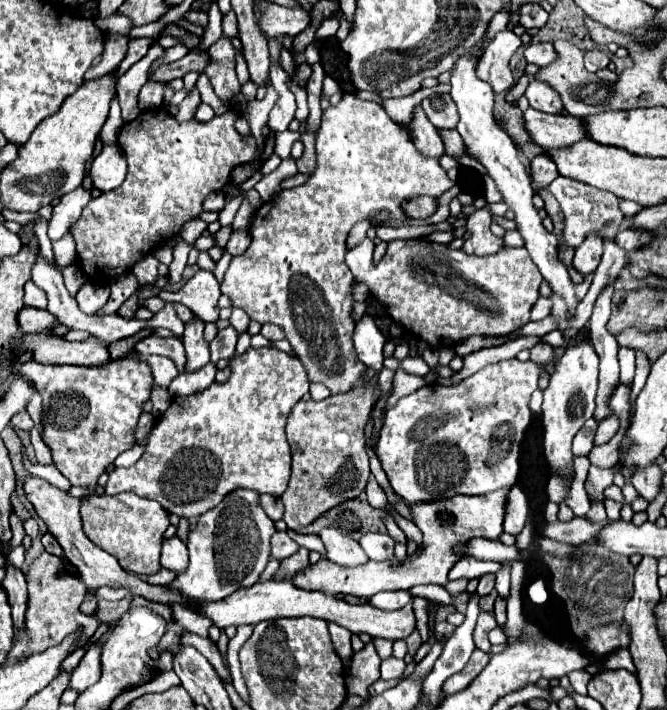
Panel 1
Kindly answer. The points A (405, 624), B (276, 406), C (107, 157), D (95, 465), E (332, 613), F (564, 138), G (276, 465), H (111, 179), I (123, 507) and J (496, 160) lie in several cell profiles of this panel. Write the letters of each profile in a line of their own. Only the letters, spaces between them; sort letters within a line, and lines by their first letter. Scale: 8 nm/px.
A E
B G
C H
D
F
I
J

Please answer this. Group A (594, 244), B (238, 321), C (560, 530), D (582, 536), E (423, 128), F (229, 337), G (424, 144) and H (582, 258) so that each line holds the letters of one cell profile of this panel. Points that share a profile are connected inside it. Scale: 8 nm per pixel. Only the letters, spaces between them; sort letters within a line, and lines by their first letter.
A H
B
C D
E G
F

